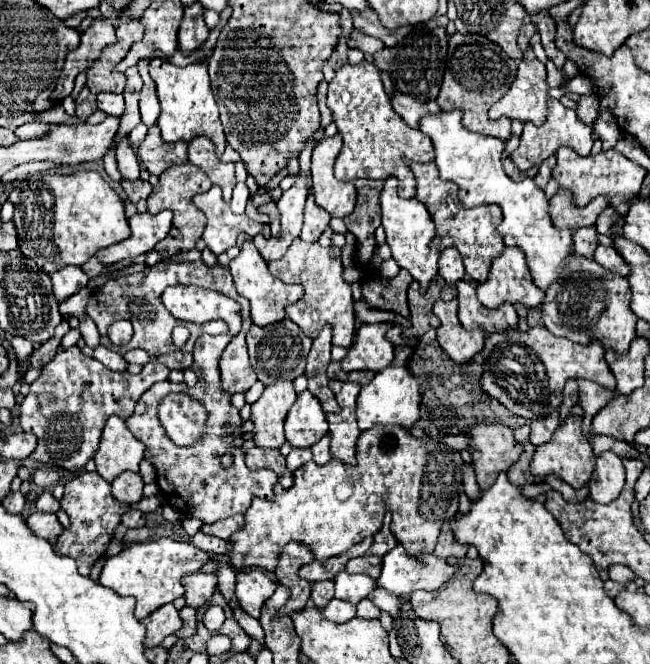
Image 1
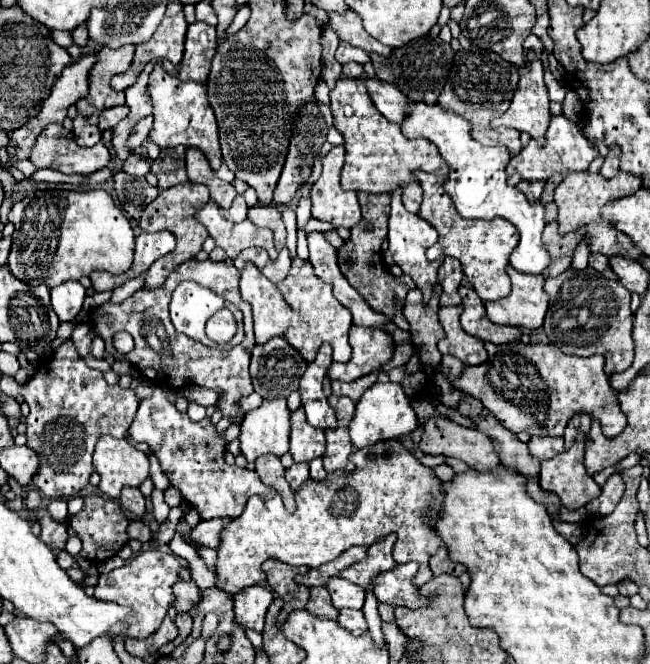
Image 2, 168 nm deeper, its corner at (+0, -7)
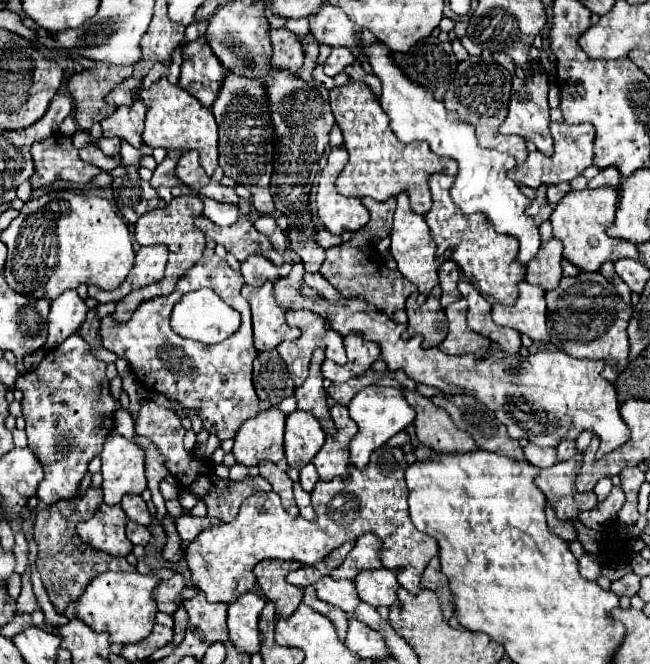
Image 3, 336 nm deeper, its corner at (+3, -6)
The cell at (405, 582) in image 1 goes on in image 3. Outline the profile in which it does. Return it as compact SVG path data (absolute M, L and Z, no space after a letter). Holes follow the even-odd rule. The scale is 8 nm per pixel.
M378 568L378 570L360 572L360 576L354 578L354 586L356 586L356 596L362 602L368 602L372 608L398 604L396 598L398 582L394 570Z

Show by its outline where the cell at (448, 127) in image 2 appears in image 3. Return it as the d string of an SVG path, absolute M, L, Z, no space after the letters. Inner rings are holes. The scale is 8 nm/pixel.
M372 42L370 46L362 48L362 52L368 56L368 62L382 84L380 106L390 116L390 128L394 130L398 140L406 142L406 144L414 142L414 140L424 140L430 144L434 154L454 158L460 166L460 170L458 170L456 182L450 190L452 200L466 214L484 212L490 218L490 222L494 224L496 232L514 236L520 242L518 260L522 264L528 264L540 248L540 234L538 234L538 228L534 226L534 222L526 216L526 208L530 206L530 200L520 192L520 188L518 188L518 184L514 184L514 180L510 180L506 174L502 176L502 166L516 166L514 156L482 148L476 142L474 126L462 122L454 112L446 110L444 102L436 100L426 88L414 84L396 66L396 62L386 46L382 46L380 42Z

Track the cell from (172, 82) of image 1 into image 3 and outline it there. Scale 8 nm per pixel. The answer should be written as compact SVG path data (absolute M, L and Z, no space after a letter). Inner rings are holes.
M160 78L156 84L140 92L140 98L146 106L146 128L144 128L144 144L150 148L166 148L166 150L198 150L200 164L208 176L214 174L218 166L218 126L210 108L204 108L194 96L190 96L184 88L170 84L166 78Z

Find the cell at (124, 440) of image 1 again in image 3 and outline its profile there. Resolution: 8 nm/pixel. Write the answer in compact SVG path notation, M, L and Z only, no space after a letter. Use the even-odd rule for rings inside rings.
M112 432L102 450L102 476L106 504L120 504L124 494L142 494L146 490L142 448Z

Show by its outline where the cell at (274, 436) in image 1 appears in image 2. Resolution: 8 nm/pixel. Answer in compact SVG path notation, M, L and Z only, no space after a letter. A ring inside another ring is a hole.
M265 399L259 409L253 409L245 415L241 421L241 453L247 457L247 461L255 461L257 457L265 453L273 453L281 457L283 453L289 451L289 407L287 399Z

